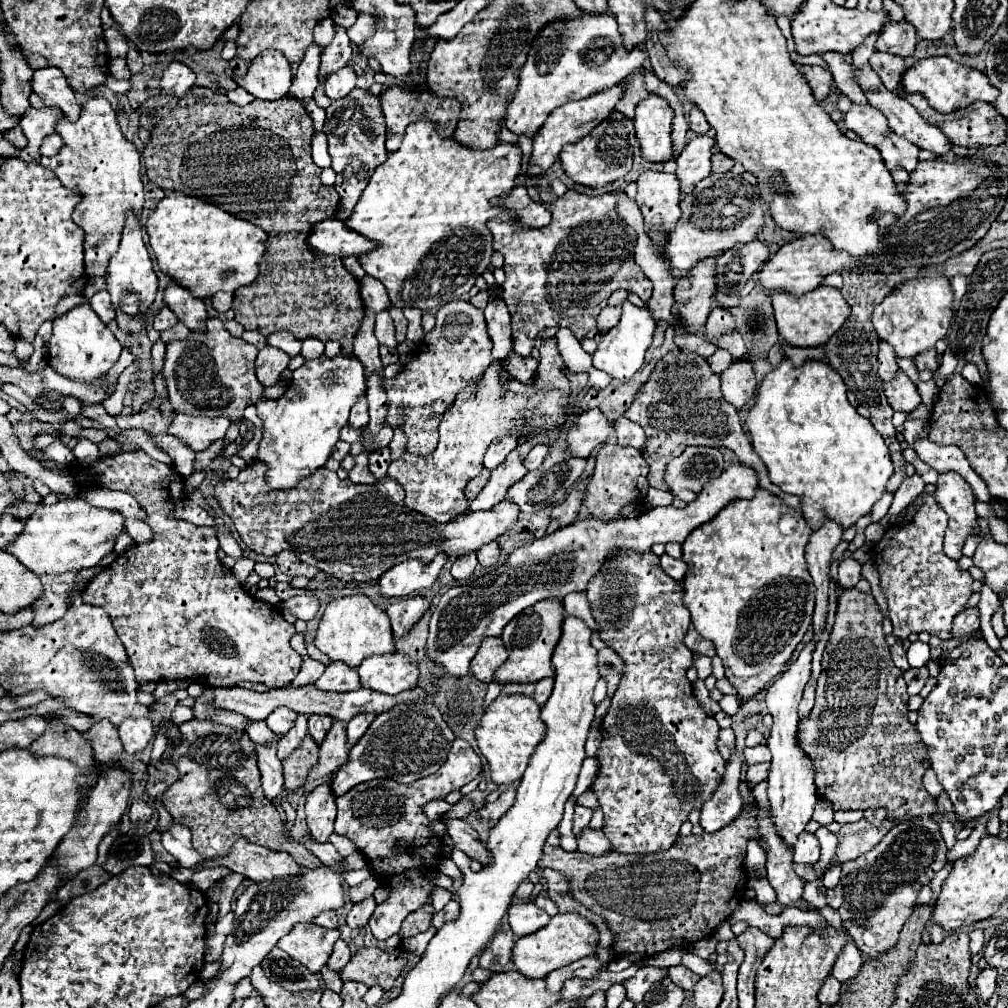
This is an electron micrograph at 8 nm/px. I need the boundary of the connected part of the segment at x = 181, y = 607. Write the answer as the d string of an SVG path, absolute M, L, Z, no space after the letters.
M134 451L114 457L102 457L92 467L76 465L72 469L74 477L84 473L94 475L94 483L98 487L132 493L146 509L146 523L156 535L154 541L134 545L126 553L122 553L112 565L102 569L102 573L96 575L82 591L82 599L86 603L98 605L108 613L136 671L136 681L158 683L170 679L192 679L210 687L234 687L240 681L252 681L264 683L270 689L290 685L304 661L302 655L290 647L294 625L284 621L282 613L274 605L256 601L248 591L244 591L232 571L218 561L218 539L212 527L198 527L168 517L168 513L174 509L174 503L186 495L184 479L178 475L178 471L172 465L152 461L144 451Z

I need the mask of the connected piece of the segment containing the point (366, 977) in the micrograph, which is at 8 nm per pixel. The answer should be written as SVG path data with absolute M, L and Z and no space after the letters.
M360 947L340 971L340 977L342 981L360 981L368 987L380 985L384 991L390 991L406 963L408 957L402 947L390 953L380 947Z

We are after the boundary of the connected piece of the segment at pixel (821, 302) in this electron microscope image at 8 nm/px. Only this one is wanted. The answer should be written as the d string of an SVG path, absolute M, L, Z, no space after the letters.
M820 287L806 295L796 297L794 293L774 293L772 295L774 317L780 337L792 347L822 347L826 341L844 325L850 315L850 305L844 301L838 289Z

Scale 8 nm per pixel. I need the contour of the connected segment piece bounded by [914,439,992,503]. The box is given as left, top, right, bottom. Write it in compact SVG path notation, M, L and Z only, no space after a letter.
M916 439L914 441L914 451L918 453L918 457L924 463L928 463L938 473L946 473L946 471L960 473L970 483L974 495L980 501L986 501L986 503L992 501L992 497L988 493L988 487L976 475L976 471L970 467L968 459L964 457L964 453L956 445L940 445L940 443L932 443L930 439Z

